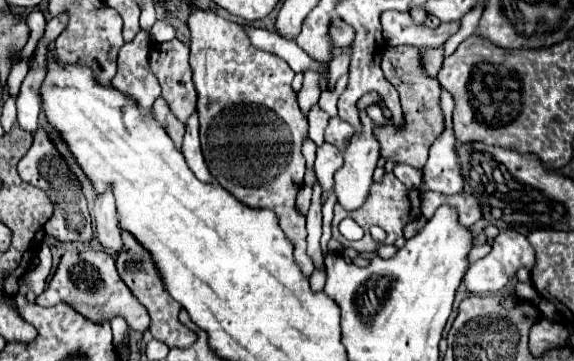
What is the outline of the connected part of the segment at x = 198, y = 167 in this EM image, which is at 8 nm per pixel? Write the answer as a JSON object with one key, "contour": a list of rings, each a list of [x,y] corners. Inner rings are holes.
{"contour":[[[197,111],[187,119],[187,131],[185,131],[185,139],[183,139],[183,155],[185,155],[185,161],[189,165],[189,169],[195,173],[197,179],[201,181],[215,181],[211,175],[209,175],[209,169],[205,167],[205,161],[203,161],[203,155],[201,155],[201,147],[199,147],[199,121],[197,121]]]}

